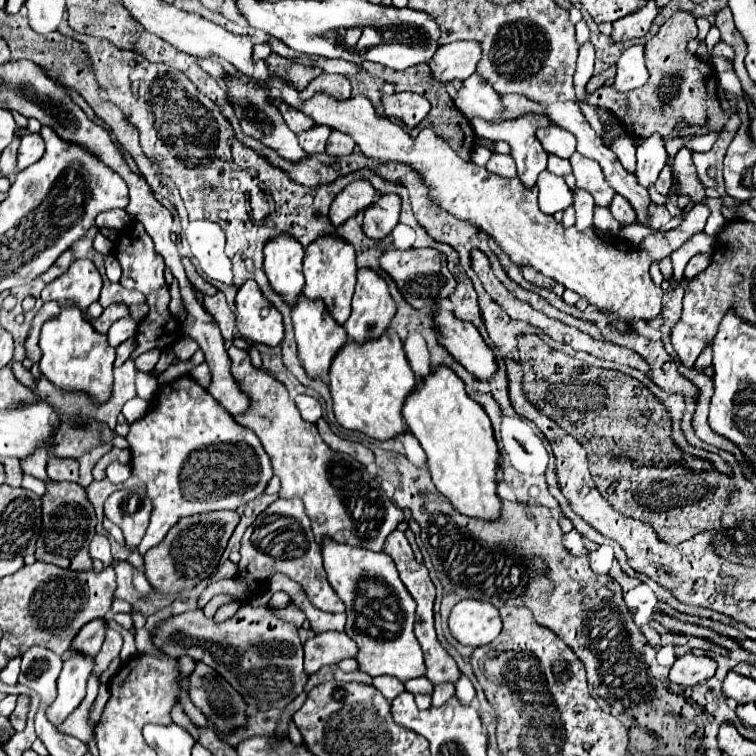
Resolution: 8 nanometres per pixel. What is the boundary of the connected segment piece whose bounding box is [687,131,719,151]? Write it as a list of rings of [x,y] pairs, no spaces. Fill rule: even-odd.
[[[715,131],[715,133],[709,133],[709,135],[703,135],[703,137],[695,137],[695,139],[687,145],[687,149],[691,149],[691,151],[709,151],[709,149],[713,147],[713,143],[717,141],[717,137],[719,137],[717,131]]]

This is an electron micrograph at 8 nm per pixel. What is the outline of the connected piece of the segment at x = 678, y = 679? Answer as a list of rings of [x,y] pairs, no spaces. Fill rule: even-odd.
[[[685,653],[681,657],[677,657],[677,661],[673,663],[671,671],[669,671],[669,679],[673,683],[705,683],[709,677],[715,675],[717,663],[707,657],[707,655],[693,655],[693,653]]]

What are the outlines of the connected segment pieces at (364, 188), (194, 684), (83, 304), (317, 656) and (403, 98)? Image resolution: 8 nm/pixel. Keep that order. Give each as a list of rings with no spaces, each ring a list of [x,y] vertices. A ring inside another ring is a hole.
[[[357,179],[349,183],[333,201],[329,217],[333,225],[341,225],[347,221],[347,217],[353,217],[355,213],[363,211],[367,205],[373,203],[373,197],[377,195],[375,187],[369,183],[369,179]]]
[[[195,661],[193,673],[187,677],[191,701],[209,717],[223,733],[245,725],[243,697],[223,681],[223,677],[203,661]]]
[[[75,259],[71,267],[57,277],[53,283],[45,285],[41,291],[43,301],[75,301],[83,311],[99,299],[101,293],[101,275],[93,261],[89,259]]]
[[[325,631],[309,639],[304,644],[303,650],[304,669],[311,675],[325,665],[335,665],[347,657],[355,657],[359,647],[347,633]]]
[[[393,93],[383,99],[387,117],[401,117],[409,127],[415,127],[427,113],[429,101],[419,93]]]

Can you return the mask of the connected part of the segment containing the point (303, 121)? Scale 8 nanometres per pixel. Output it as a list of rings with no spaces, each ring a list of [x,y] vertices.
[[[279,101],[277,103],[277,109],[281,111],[281,115],[283,115],[283,119],[285,119],[285,123],[295,131],[295,133],[301,133],[301,131],[307,131],[307,129],[311,129],[315,123],[311,123],[309,121],[309,117],[307,115],[303,115],[303,113],[299,113],[297,109],[291,109],[287,103],[283,103],[283,101]]]

